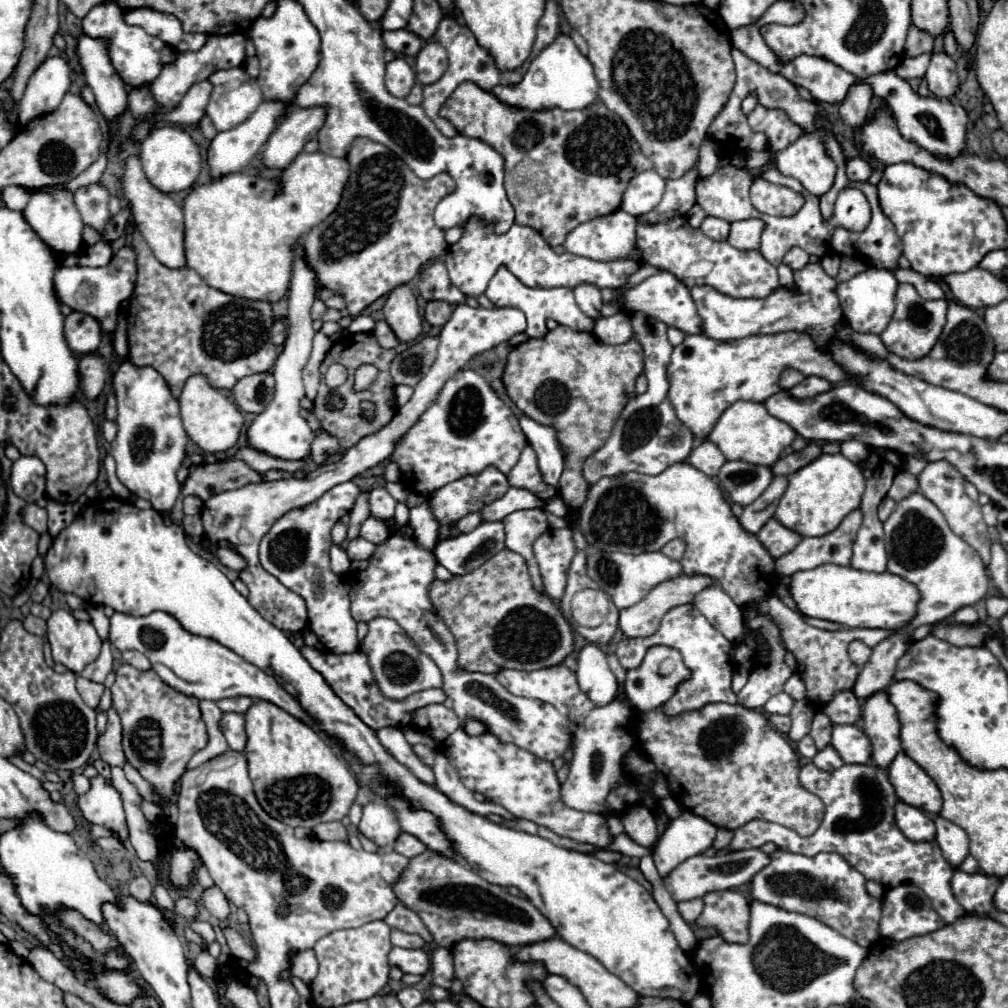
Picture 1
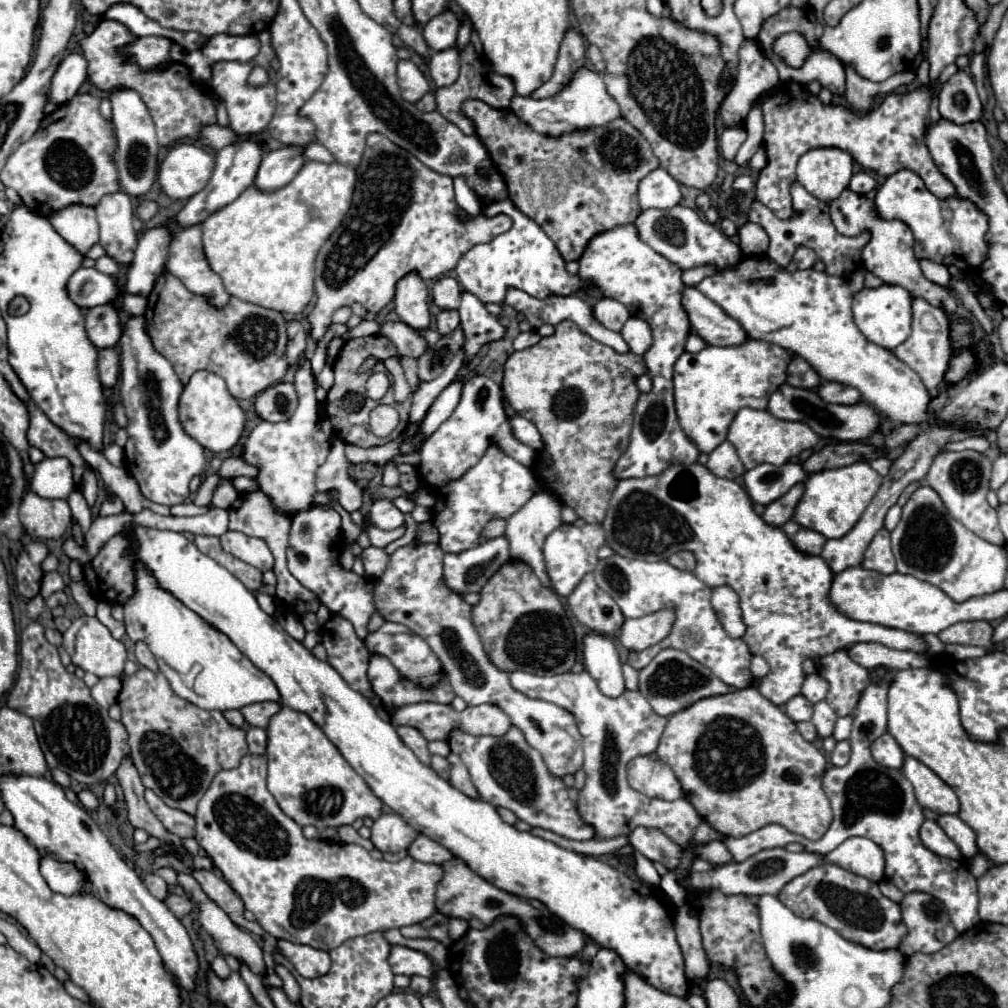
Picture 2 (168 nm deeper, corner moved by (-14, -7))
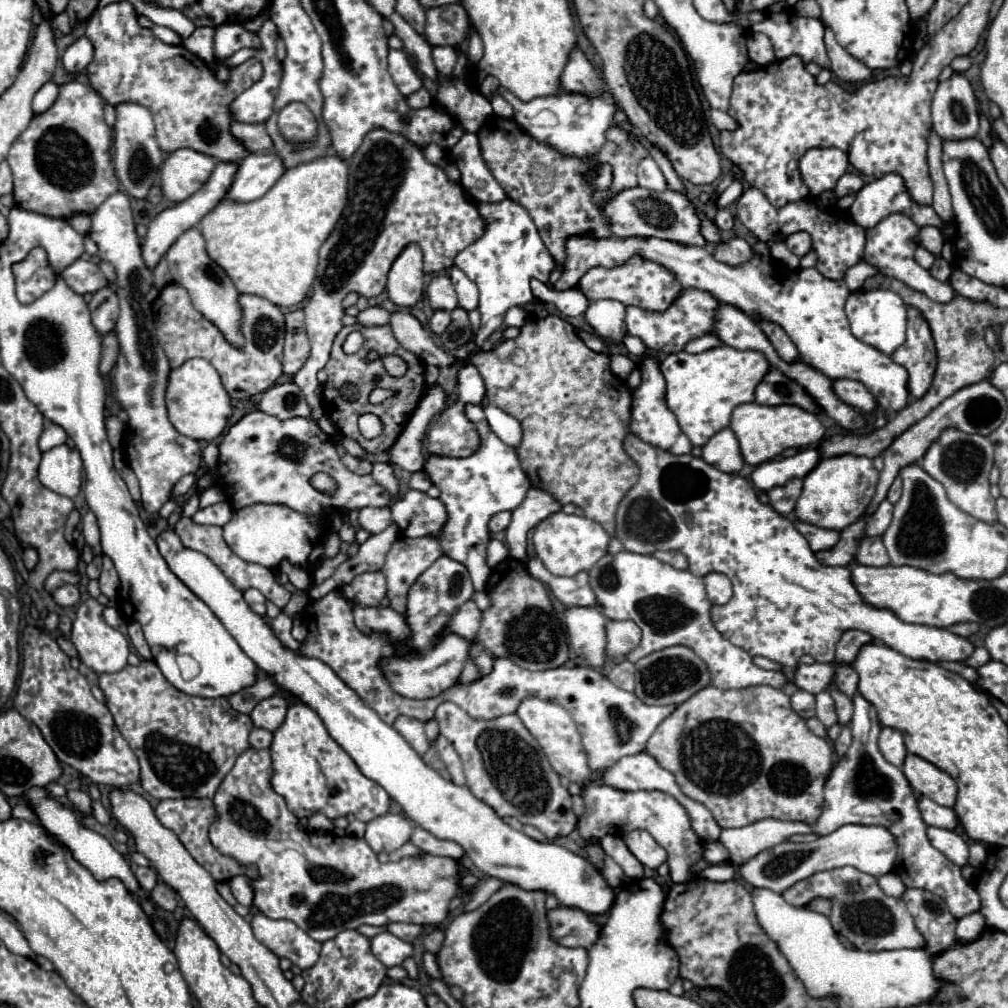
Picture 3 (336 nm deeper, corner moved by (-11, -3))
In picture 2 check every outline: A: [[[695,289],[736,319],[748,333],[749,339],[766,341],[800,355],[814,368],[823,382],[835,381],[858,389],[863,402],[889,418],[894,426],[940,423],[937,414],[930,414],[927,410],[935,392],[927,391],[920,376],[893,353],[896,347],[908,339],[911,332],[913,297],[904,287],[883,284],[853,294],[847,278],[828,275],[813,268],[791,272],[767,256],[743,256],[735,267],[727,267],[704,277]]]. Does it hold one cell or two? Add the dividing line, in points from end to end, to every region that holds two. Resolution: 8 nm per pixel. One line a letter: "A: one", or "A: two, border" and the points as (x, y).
A: two, border (853, 294), (851, 315), (859, 332), (867, 340), (893, 351)

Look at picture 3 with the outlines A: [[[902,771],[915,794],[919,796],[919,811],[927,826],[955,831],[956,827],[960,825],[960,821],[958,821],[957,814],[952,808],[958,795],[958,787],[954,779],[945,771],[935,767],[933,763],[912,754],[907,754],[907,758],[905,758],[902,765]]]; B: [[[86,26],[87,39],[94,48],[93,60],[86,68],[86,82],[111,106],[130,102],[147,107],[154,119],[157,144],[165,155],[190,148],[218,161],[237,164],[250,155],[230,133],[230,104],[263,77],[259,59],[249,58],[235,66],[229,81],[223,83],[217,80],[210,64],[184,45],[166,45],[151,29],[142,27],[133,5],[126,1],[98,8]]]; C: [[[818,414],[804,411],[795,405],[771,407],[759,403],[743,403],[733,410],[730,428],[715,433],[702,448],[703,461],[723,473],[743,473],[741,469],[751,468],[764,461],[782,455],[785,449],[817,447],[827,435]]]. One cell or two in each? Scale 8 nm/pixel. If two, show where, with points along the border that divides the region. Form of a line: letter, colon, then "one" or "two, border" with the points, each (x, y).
A: two, border (919, 796), (928, 796), (938, 804), (951, 808)
B: one
C: two, border (730, 428), (736, 436), (740, 455), (745, 466)

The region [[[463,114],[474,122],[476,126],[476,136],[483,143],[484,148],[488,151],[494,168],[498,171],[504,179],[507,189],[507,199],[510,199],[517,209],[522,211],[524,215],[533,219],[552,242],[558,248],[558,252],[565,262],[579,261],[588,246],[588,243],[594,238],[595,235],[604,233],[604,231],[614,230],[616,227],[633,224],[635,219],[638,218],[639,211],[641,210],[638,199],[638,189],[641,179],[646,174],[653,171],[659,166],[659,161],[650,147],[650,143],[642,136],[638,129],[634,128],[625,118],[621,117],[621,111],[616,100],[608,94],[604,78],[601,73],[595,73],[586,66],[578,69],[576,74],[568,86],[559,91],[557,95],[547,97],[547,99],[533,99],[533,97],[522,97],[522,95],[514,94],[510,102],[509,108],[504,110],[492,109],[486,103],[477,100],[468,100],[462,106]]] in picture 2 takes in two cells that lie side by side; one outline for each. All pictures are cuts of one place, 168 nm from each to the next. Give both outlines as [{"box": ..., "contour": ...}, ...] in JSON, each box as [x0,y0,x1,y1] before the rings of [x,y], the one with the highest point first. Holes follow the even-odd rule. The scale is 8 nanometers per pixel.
[{"box":[509,66,621,137],"contour":[[[586,66],[578,69],[568,86],[559,91],[557,95],[547,99],[533,99],[514,94],[509,108],[519,119],[532,127],[538,134],[551,137],[560,137],[566,133],[605,127],[610,121],[619,119],[621,111],[616,100],[608,94],[604,78],[601,73],[595,73]]]},{"box":[462,100,659,262],"contour":[[[468,100],[462,106],[463,114],[474,122],[476,136],[488,151],[494,168],[504,179],[507,199],[517,209],[533,219],[558,248],[565,262],[579,261],[595,235],[616,227],[633,224],[641,210],[638,189],[641,179],[659,166],[650,143],[625,118],[619,117],[605,127],[583,129],[551,137],[532,130],[513,111],[492,109],[486,103]]]}]

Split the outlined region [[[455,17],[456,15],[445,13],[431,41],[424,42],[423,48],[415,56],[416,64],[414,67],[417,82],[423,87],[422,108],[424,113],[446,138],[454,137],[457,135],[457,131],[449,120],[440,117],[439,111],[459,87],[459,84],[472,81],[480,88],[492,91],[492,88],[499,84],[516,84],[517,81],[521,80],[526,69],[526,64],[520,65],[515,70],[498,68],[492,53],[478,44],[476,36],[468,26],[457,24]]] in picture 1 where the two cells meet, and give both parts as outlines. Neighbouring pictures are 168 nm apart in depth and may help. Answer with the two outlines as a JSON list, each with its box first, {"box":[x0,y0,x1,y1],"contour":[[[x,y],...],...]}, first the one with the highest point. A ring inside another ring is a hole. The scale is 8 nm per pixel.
[{"box":[422,13,526,138],"contour":[[[445,13],[444,17],[438,26],[436,33],[432,36],[431,41],[441,44],[448,55],[448,66],[444,71],[444,75],[434,82],[434,84],[428,84],[423,87],[423,101],[422,108],[426,116],[434,122],[436,128],[440,130],[440,133],[446,136],[446,138],[452,138],[457,135],[454,125],[440,117],[439,111],[442,105],[446,103],[446,100],[452,96],[452,93],[456,91],[459,84],[463,84],[466,81],[472,81],[472,83],[480,86],[484,90],[492,91],[494,86],[499,84],[509,85],[516,84],[521,80],[521,76],[524,75],[526,64],[520,65],[515,70],[504,70],[496,66],[495,58],[492,57],[492,53],[488,52],[488,49],[482,48],[476,41],[476,36],[472,33],[470,28],[466,25],[457,24],[456,15]]]},{"box":[415,41,449,87],"contour":[[[433,41],[424,42],[415,58],[415,77],[422,87],[440,80],[449,63],[446,50]]]}]

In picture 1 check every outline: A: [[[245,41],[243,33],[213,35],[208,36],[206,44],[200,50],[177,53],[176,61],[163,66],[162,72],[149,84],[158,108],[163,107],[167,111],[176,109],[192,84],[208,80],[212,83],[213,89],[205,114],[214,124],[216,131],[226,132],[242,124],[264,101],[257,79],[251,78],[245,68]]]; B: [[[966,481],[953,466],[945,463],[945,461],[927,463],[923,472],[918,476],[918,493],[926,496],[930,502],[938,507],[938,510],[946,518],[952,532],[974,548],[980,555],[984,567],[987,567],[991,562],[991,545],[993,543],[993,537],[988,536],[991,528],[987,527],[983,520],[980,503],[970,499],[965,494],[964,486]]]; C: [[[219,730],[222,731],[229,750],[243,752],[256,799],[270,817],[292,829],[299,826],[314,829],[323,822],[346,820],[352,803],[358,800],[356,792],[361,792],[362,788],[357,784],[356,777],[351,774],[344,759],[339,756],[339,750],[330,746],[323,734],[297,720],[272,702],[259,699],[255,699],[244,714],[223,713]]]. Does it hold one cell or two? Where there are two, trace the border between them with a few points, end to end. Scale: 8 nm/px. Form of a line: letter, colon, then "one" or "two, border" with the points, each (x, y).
A: two, border (244, 66), (215, 71), (208, 79)
B: one
C: two, border (244, 714), (246, 740), (243, 751)

